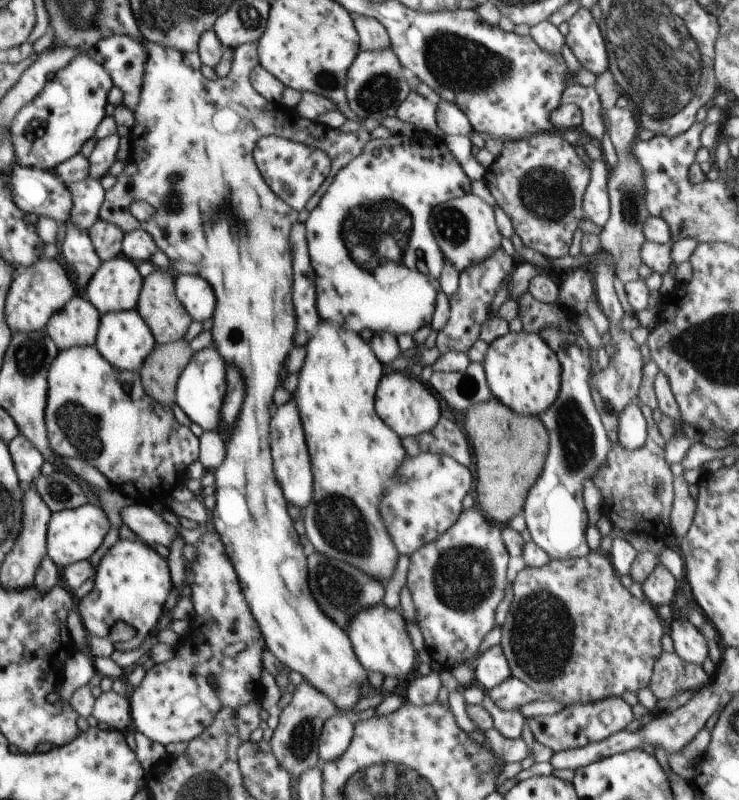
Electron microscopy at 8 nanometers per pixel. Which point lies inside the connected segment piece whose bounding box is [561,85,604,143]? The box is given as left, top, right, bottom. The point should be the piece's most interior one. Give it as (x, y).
(587, 99)

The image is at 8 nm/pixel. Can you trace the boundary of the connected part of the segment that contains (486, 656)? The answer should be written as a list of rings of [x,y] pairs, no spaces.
[[[500,644],[481,654],[475,662],[475,683],[486,692],[511,676],[511,668]]]

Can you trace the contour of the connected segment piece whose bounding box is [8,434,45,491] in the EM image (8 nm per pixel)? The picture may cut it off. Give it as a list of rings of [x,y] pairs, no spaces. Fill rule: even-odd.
[[[22,434],[13,438],[8,446],[17,477],[25,491],[41,475],[40,468],[42,468],[42,464],[45,462],[45,458],[34,444]]]

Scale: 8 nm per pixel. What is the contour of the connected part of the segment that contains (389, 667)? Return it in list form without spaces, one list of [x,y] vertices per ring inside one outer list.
[[[378,603],[359,610],[359,613],[348,621],[345,630],[360,664],[367,672],[380,672],[385,677],[395,676],[399,680],[413,669],[418,652],[410,641],[406,621],[401,613],[400,609],[391,609],[384,603]]]

